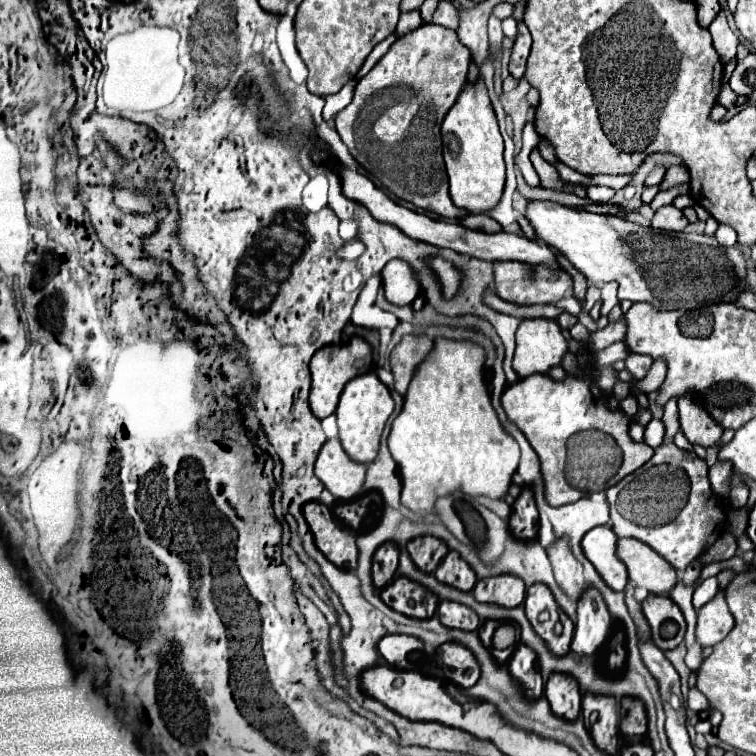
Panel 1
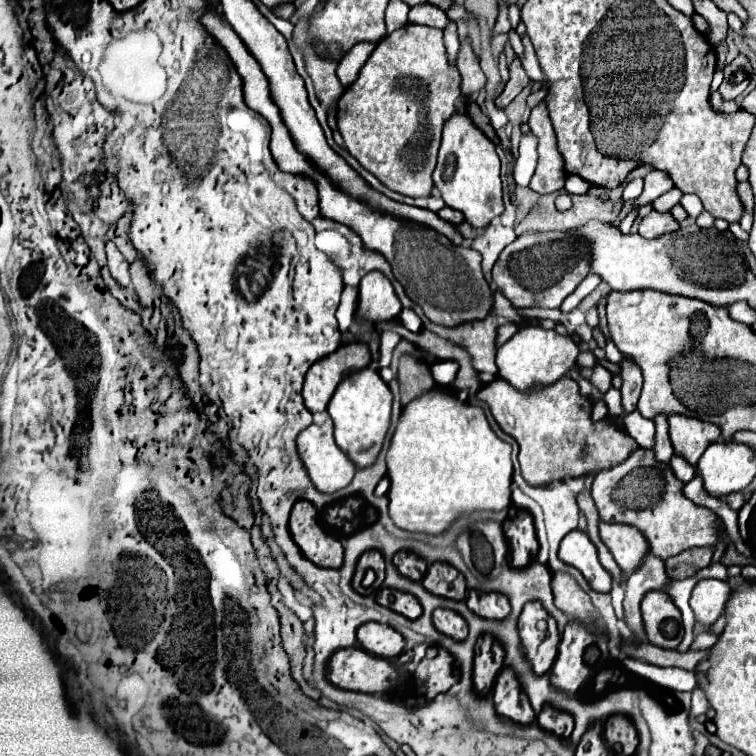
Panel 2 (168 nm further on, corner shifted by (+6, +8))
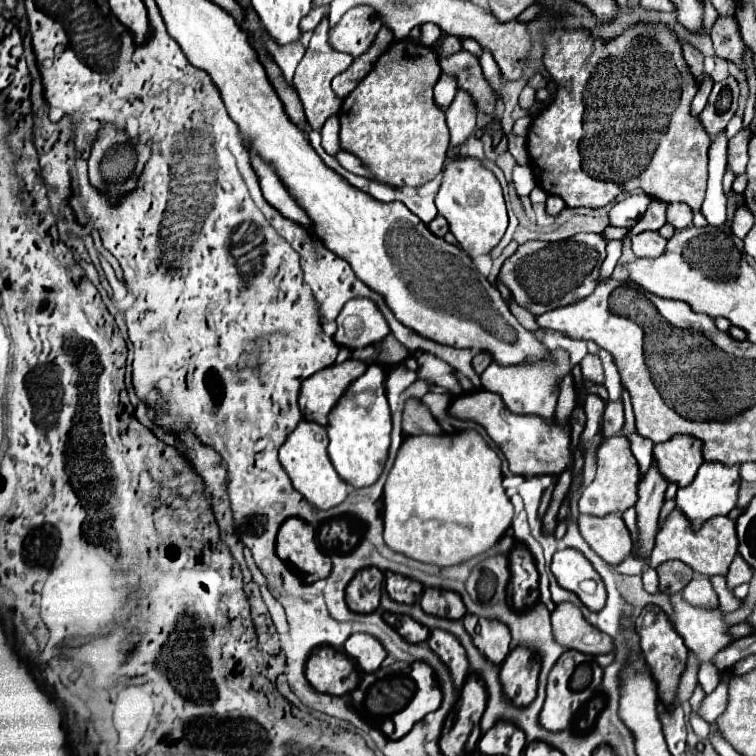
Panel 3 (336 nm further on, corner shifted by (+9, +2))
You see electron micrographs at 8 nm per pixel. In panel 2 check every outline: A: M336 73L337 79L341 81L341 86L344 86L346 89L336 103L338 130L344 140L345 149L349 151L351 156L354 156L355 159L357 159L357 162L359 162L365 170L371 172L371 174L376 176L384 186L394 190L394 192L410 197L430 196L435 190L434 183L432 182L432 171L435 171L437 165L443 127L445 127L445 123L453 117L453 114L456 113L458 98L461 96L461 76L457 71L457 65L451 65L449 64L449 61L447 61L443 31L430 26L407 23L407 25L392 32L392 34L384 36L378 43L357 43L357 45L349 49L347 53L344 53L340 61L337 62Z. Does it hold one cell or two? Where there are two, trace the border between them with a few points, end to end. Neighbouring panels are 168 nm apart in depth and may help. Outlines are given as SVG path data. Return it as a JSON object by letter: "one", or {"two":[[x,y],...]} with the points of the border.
{"A":{"two":[[378,43],[358,71],[356,78],[346,89]]}}

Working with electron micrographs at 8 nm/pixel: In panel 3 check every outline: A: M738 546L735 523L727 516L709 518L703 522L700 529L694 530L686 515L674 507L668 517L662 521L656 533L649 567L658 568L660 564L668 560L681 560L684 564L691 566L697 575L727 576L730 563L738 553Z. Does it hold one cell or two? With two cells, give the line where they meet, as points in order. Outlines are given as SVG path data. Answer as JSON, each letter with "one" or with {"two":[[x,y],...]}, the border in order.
{"A":"one"}

